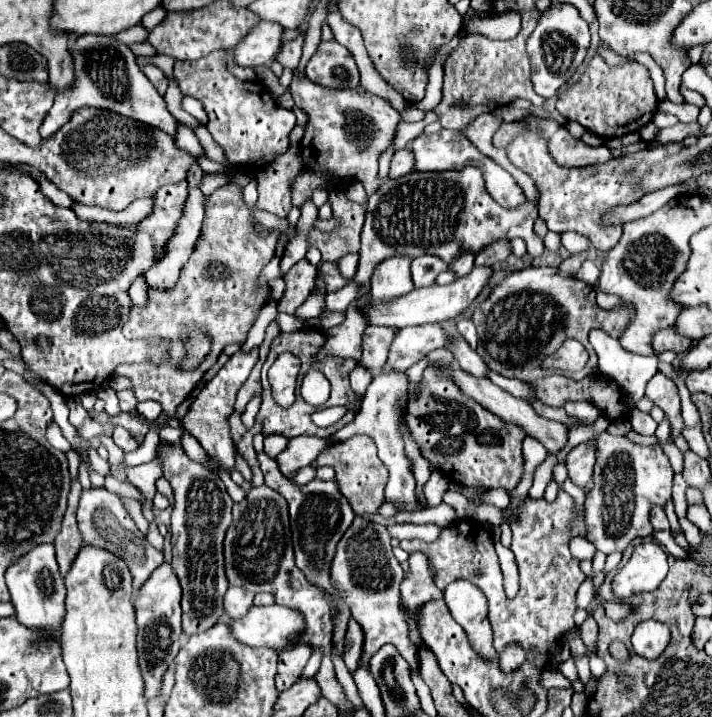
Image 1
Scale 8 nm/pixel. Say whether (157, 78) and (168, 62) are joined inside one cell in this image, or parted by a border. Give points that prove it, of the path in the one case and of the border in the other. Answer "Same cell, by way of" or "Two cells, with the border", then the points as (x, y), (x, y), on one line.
Two cells, with the border (141, 68), (144, 67), (146, 63), (152, 63), (153, 65), (160, 67), (162, 71), (164, 71), (164, 73), (167, 75), (167, 77)

